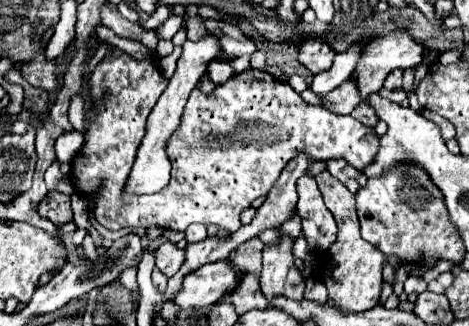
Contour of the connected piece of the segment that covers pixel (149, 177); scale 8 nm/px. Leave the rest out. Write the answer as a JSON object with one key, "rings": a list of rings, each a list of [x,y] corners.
{"rings":[[[207,33],[205,37],[201,37],[199,41],[185,41],[183,43],[183,53],[177,61],[177,69],[175,75],[169,79],[167,89],[163,91],[163,95],[159,97],[157,105],[153,107],[149,119],[147,119],[147,133],[143,137],[143,143],[137,151],[137,159],[135,165],[131,169],[131,175],[127,179],[127,187],[125,187],[125,197],[129,199],[131,193],[135,195],[143,195],[143,193],[157,193],[161,191],[167,181],[169,181],[169,173],[171,173],[171,161],[165,153],[165,145],[167,139],[173,135],[173,131],[179,127],[179,119],[183,113],[183,107],[187,103],[189,93],[195,89],[197,81],[205,75],[207,65],[215,59],[219,59],[219,53],[223,53],[223,47],[219,45],[219,37],[215,37],[213,33]]]}

